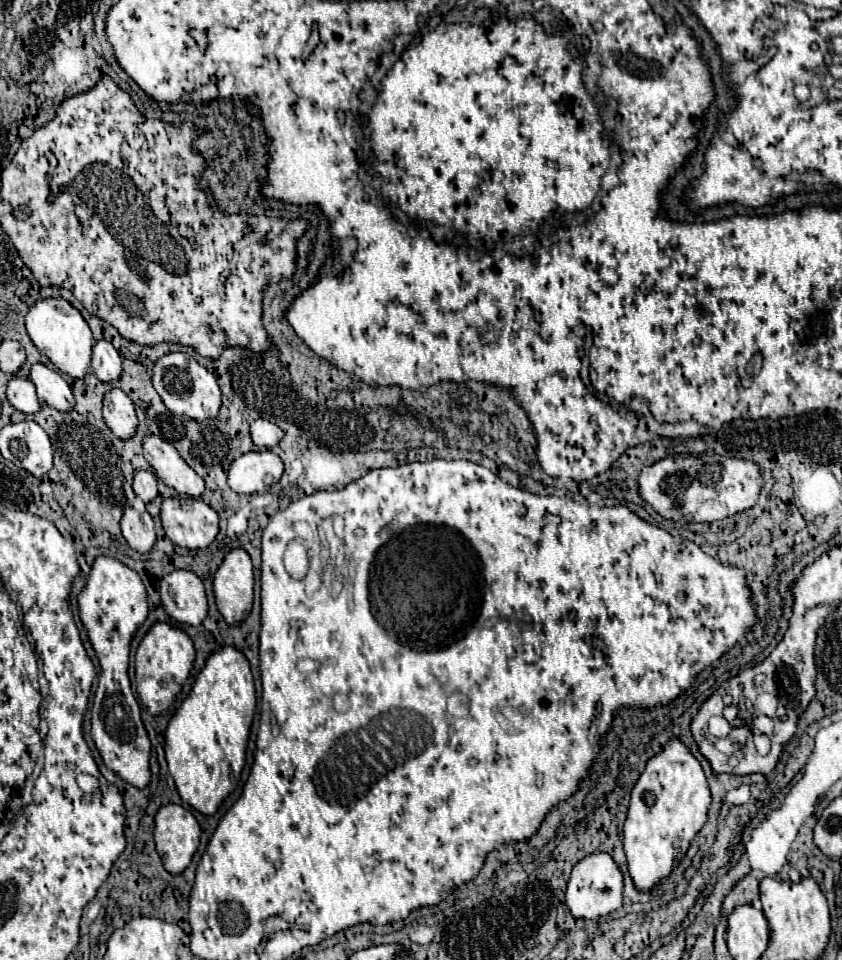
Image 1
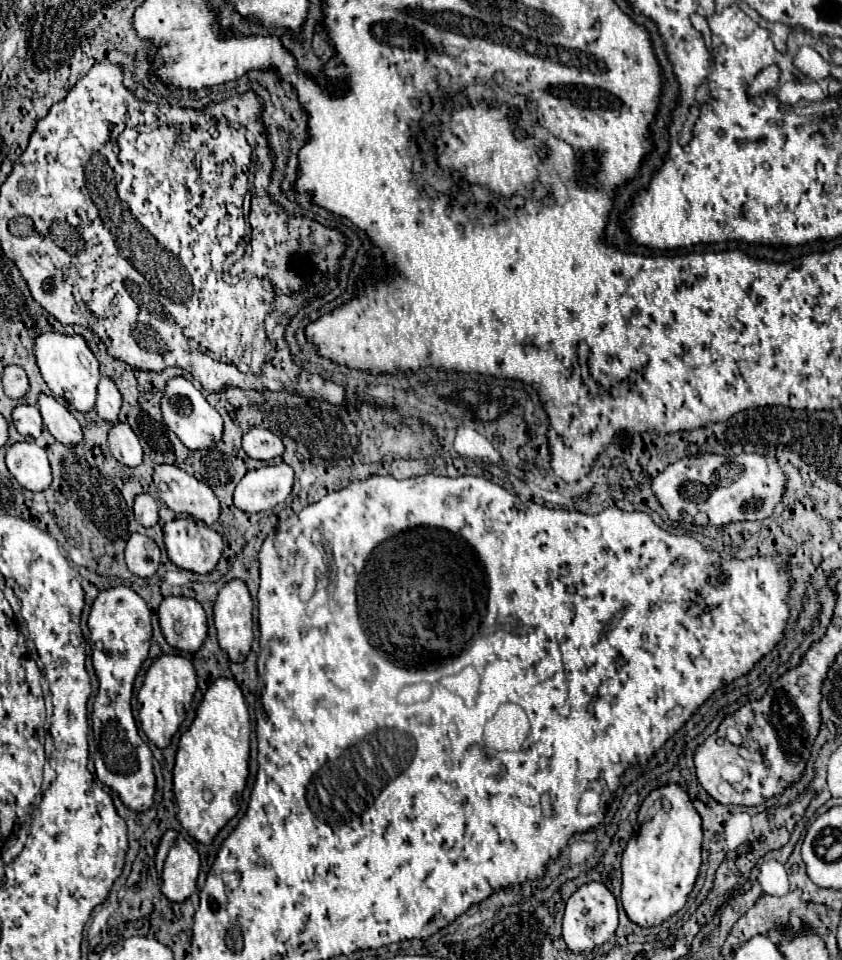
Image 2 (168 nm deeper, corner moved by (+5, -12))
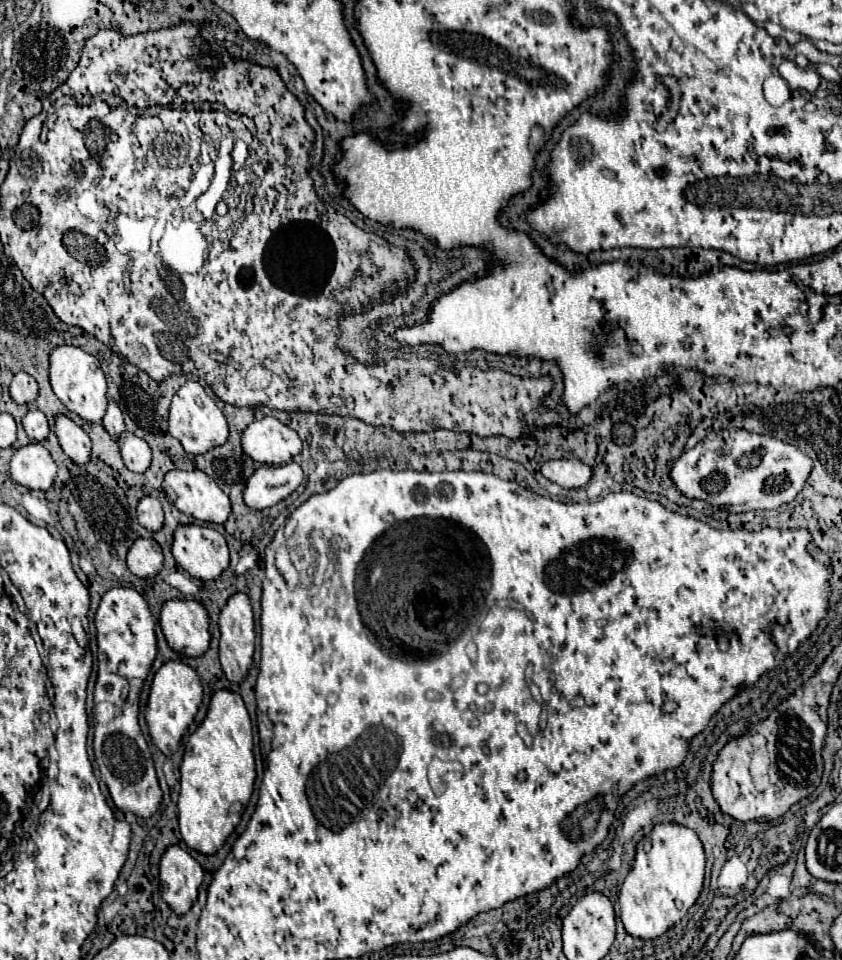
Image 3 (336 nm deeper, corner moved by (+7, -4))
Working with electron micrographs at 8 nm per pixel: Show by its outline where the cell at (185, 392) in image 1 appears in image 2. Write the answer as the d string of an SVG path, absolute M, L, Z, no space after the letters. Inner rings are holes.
M183 376L171 378L167 382L165 394L161 398L161 410L165 424L177 434L177 438L185 444L189 450L201 450L201 448L211 448L217 444L223 436L223 418L219 412L205 400L205 396Z

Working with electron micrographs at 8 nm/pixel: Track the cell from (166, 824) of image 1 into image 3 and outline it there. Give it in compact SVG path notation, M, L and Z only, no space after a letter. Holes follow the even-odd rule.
M169 846L163 856L161 856L161 862L159 862L159 886L161 886L161 896L163 900L177 912L177 914L185 914L191 904L195 902L197 898L197 890L199 890L199 884L203 882L203 868L201 864L187 852L183 850L181 846Z

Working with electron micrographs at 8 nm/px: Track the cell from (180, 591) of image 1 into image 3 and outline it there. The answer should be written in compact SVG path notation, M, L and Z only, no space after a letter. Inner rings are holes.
M169 600L161 606L161 628L167 644L187 656L201 656L209 648L209 616L197 600Z

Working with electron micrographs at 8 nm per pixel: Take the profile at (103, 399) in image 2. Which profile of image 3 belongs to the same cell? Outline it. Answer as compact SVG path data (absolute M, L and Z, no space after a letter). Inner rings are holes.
M109 398L109 402L107 402L107 412L103 416L103 426L105 426L105 430L113 438L119 438L125 432L125 424L123 424L121 410L119 410L119 406L117 406L117 402L113 398Z

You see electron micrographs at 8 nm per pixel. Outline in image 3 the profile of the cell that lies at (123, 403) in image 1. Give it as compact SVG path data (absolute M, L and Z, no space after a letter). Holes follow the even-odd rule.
M125 434L119 442L119 452L125 466L133 472L143 472L151 464L151 448L135 434Z

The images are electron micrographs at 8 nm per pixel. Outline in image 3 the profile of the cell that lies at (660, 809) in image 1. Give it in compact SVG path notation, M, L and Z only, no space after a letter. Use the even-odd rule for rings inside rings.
M673 822L655 824L637 846L635 860L619 892L619 908L625 930L637 938L657 938L667 932L699 898L703 876L705 854L697 832Z

